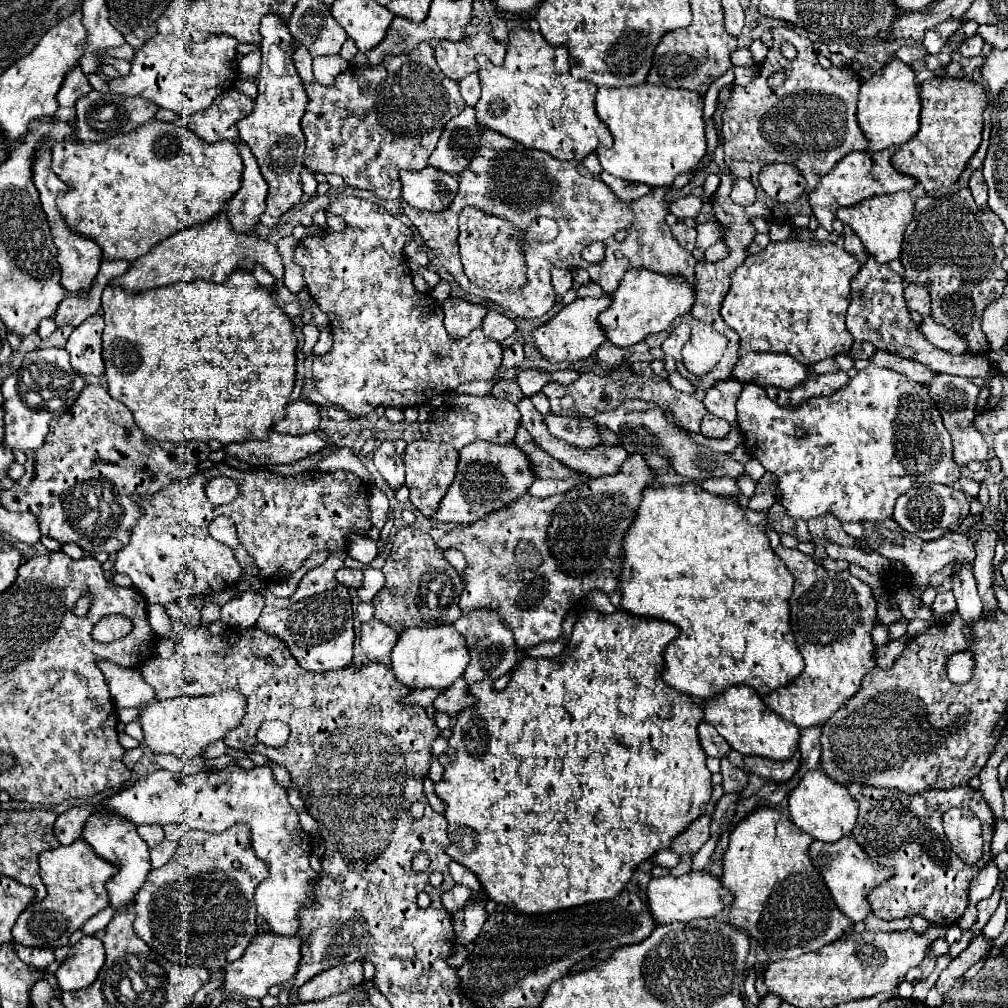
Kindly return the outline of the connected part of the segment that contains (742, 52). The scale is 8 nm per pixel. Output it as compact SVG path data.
M741 47L737 51L733 51L731 55L731 61L733 61L733 67L737 65L743 65L743 67L751 67L753 65L753 59L751 59L751 51L747 47Z

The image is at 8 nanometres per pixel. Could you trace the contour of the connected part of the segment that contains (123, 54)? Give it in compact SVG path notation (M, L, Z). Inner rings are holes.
M124 44L118 48L107 49L104 53L104 57L114 57L117 59L123 59L126 61L130 61L133 57L134 51L129 44Z

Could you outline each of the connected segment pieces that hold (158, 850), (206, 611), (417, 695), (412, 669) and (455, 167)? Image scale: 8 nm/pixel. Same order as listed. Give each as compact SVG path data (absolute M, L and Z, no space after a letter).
M161 841L159 845L150 849L151 870L161 867L165 861L169 861L177 851L175 841Z
M207 603L205 607L203 607L203 611L201 611L201 623L203 623L203 627L207 625L207 623L211 623L211 621L219 621L219 611L221 611L221 607L217 605L217 603Z
M413 691L411 695L405 697L407 703L421 703L423 707L429 707L433 703L433 699L437 699L437 691Z
M441 625L441 627L409 627L399 635L399 641L393 647L393 673L401 683L405 683L411 689L445 689L455 679L459 679L469 665L471 657L467 651L465 637L453 627L453 625Z
M465 107L455 119L451 119L443 135L439 137L439 143L429 157L429 165L449 173L459 175L475 155L479 145L479 129L475 119L475 109Z

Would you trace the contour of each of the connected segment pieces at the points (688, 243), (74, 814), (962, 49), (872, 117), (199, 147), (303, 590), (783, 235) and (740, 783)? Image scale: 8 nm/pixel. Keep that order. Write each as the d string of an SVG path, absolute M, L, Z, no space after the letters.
M677 221L675 227L671 227L671 233L673 237L677 239L677 243L687 249L687 251L693 251L695 249L695 237L697 237L697 231L693 227L687 227L683 221Z
M71 807L65 813L61 813L57 817L55 829L53 829L53 835L57 837L57 841L61 845L71 845L73 841L77 841L81 837L83 823L91 811L93 811L93 807Z
M979 35L969 37L969 39L965 39L965 41L959 45L959 53L961 53L963 57L981 55L981 49L983 49L983 39L981 39Z
M891 59L879 73L861 85L857 119L869 141L869 151L881 151L887 147L899 147L907 143L919 131L919 83L911 65Z
M151 119L149 123L145 123L143 127L139 127L137 131L133 131L129 135L115 135L115 137L103 141L103 143L81 143L81 141L77 141L77 143L55 143L51 155L53 155L53 165L51 165L53 173L67 185L67 191L57 197L57 209L61 211L65 223L69 223L69 227L73 227L73 231L77 231L77 235L85 235L87 239L93 239L101 247L105 261L123 259L123 261L133 263L135 259L147 255L153 245L171 237L173 233L179 233L183 229L191 229L199 223L207 223L209 219L213 219L217 213L221 213L225 209L227 201L239 189L241 173L243 173L243 161L239 157L239 149L237 149L235 143L231 143L231 141L205 143L187 125L183 127L181 123L161 123L157 119Z
M331 553L321 567L315 567L315 569L307 571L305 577L301 579L297 591L291 595L289 601L297 603L297 601L301 601L305 597L311 597L311 595L333 589L337 585L335 571L343 567L343 557L347 557L347 553Z
M773 223L771 229L769 229L769 239L773 243L785 241L785 239L789 239L789 233L791 233L791 225L789 223Z
M727 757L721 759L721 775L723 775L725 793L733 793L733 791L741 793L747 787L747 775L735 765L731 765Z

